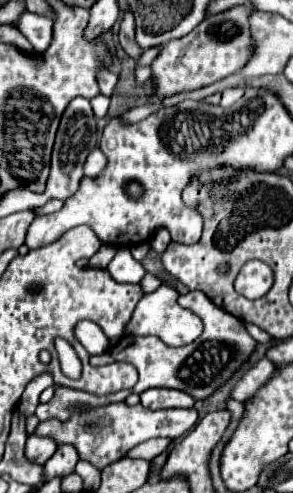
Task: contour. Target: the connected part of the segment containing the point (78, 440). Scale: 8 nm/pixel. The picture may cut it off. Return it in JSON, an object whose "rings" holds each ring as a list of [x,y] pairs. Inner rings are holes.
{"rings":[[[110,403],[104,407],[74,407],[70,419],[66,423],[58,419],[38,423],[34,435],[48,437],[56,441],[56,445],[74,445],[78,457],[90,461],[96,469],[104,469],[106,465],[126,457],[126,453],[142,441],[154,437],[168,437],[178,439],[188,433],[198,423],[198,411],[192,409],[158,409],[150,411],[142,405],[126,405],[126,403]]]}

